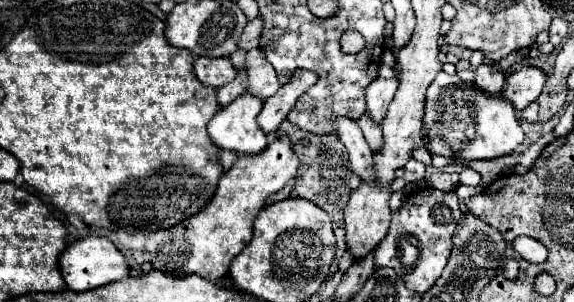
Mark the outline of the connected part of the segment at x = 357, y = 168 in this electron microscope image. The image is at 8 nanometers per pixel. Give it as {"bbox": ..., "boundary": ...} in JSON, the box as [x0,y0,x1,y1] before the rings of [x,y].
{"bbox":[337,117,373,183],"boundary":[[[337,117],[337,135],[341,143],[345,145],[351,161],[351,171],[365,183],[373,183],[373,153],[363,137],[363,131],[353,119],[347,117]]]}

